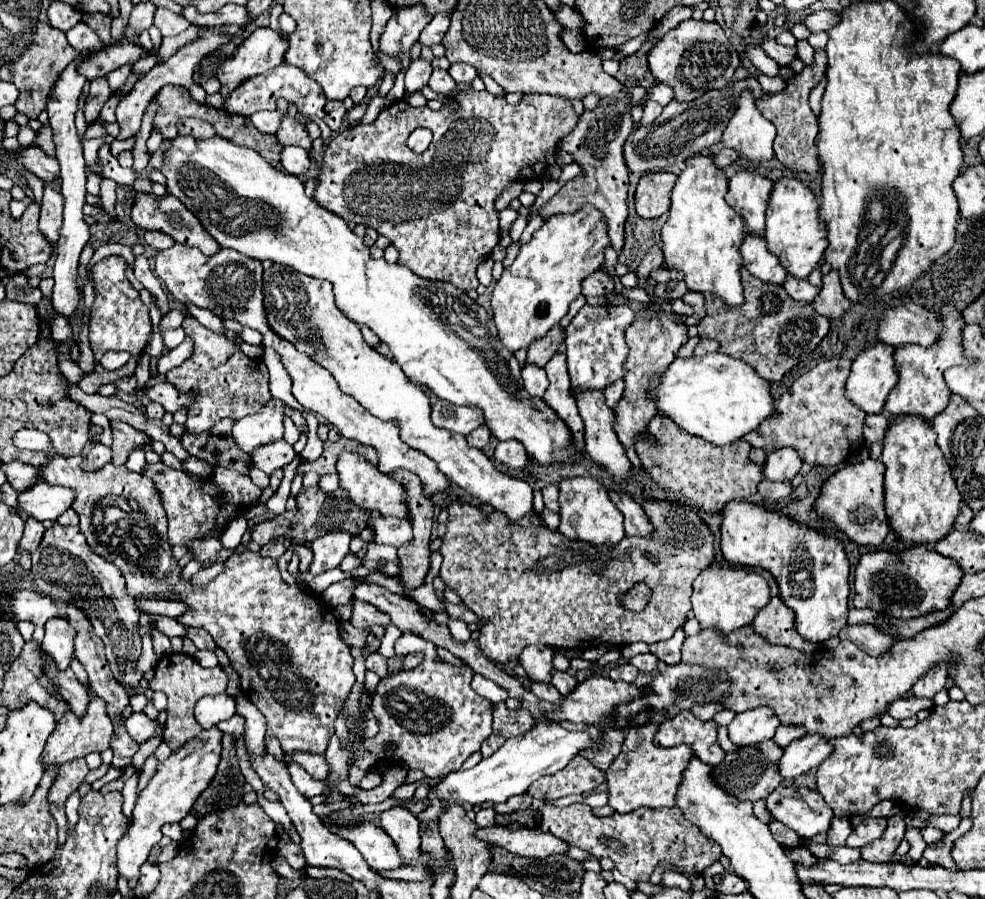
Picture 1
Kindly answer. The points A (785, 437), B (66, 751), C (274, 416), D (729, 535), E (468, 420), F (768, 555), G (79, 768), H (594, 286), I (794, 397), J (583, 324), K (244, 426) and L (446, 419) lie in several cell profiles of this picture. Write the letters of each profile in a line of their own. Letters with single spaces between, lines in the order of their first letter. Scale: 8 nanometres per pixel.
A I
B
C K
D F
E L
G
H
J

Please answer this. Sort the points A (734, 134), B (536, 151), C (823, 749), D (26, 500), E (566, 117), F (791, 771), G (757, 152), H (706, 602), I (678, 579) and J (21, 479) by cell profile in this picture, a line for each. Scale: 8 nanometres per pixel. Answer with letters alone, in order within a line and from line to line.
A G
B E
C F
D
H
I
J

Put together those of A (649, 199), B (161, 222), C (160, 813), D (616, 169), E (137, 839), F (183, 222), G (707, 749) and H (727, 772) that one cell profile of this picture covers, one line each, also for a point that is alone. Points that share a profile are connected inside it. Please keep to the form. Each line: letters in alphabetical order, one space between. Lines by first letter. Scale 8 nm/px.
A
B F
C E
D
G
H

